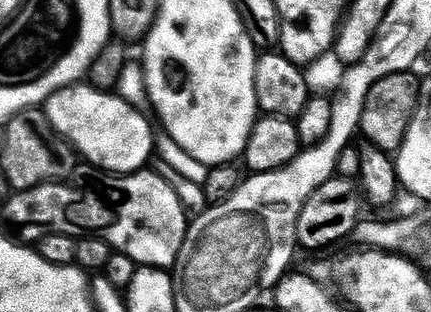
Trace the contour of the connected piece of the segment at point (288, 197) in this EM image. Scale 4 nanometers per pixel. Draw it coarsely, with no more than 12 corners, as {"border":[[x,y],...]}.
{"border":[[327,135],[279,170],[255,172],[229,208],[296,213],[339,168],[356,135]]}

